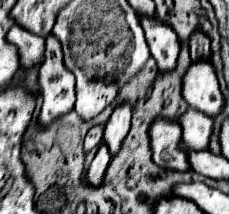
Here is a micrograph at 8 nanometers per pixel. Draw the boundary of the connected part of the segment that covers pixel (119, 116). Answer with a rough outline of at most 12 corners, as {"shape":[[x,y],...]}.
{"shape":[[131,104],[115,106],[103,140],[111,154],[119,152],[131,128]]}

